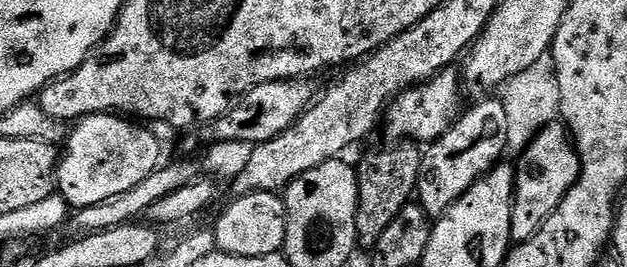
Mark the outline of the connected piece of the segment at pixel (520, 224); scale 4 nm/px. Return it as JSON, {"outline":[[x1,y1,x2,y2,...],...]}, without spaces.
{"outline":[[555,121,537,132,525,152,519,156,517,163,512,238,515,242,521,243,531,239,545,220,560,207,560,203,579,179,583,163,576,151,571,130,562,121]]}

